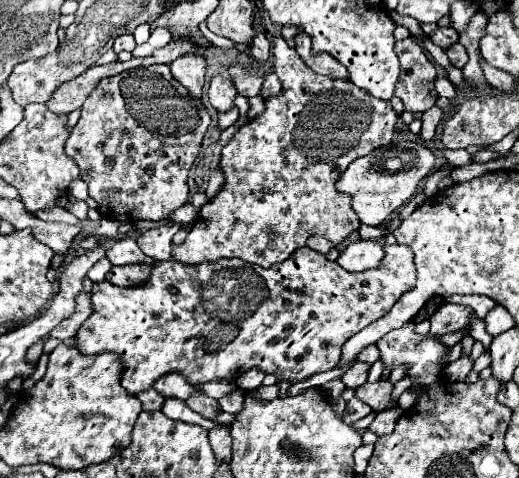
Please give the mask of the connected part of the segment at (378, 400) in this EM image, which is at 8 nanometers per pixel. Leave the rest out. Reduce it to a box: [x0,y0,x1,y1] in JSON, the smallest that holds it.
[354,377,396,413]

